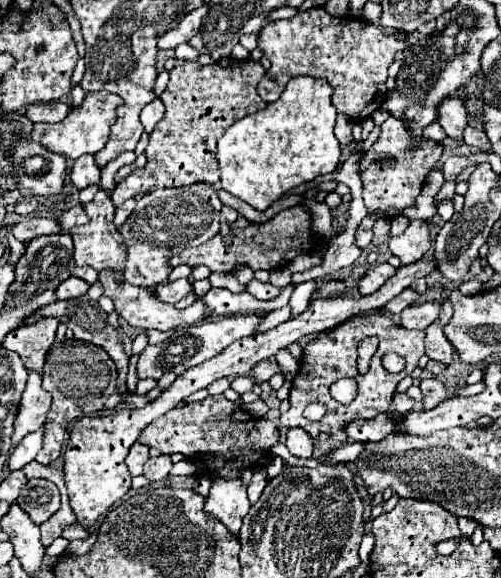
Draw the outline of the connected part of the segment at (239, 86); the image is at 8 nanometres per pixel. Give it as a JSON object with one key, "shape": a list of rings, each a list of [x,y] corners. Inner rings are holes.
{"shape":[[[230,57],[204,67],[198,61],[190,63],[178,59],[176,67],[170,71],[170,81],[160,95],[166,105],[166,115],[150,135],[150,143],[144,151],[148,163],[116,185],[112,193],[114,205],[120,207],[126,199],[160,187],[184,187],[202,181],[218,183],[220,171],[216,161],[216,141],[232,123],[266,107],[266,101],[256,93],[264,73],[266,71],[258,61],[240,61]]]}

